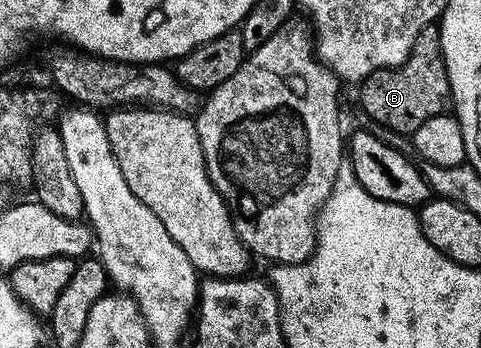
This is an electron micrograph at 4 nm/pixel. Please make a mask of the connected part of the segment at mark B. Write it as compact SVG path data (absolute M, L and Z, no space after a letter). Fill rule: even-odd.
M437 26L425 27L416 37L416 45L412 53L399 65L399 67L386 67L383 71L373 71L367 79L360 84L362 90L362 111L374 123L379 123L379 128L395 131L403 137L413 136L424 121L437 115L445 115L451 110L450 82L448 81L448 69L442 56L442 32Z

